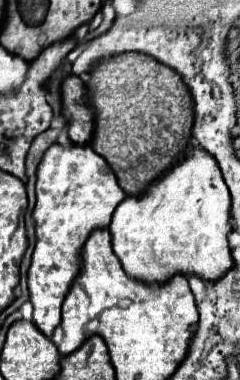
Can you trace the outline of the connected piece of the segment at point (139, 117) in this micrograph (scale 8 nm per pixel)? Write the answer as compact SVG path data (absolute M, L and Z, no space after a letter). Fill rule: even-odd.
M127 52L113 56L111 60L101 60L95 72L91 72L87 90L91 108L95 112L95 134L91 148L109 162L119 186L127 194L141 196L141 192L145 192L145 188L157 176L163 176L175 162L179 162L189 148L193 126L193 98L189 98L189 88L173 68L159 64L147 54Z

